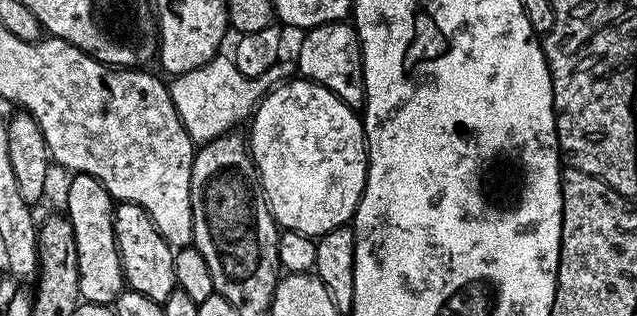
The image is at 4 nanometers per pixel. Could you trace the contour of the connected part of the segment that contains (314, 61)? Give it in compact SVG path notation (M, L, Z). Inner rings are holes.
M346 21L342 22L330 22L329 24L325 24L324 26L314 26L312 30L306 31L302 35L303 38L299 42L299 66L297 62L297 70L299 70L304 79L309 82L316 82L318 86L324 86L327 90L332 90L342 101L345 105L350 106L352 108L359 108L363 105L363 54L359 51L359 35L355 33L354 25L348 24Z

